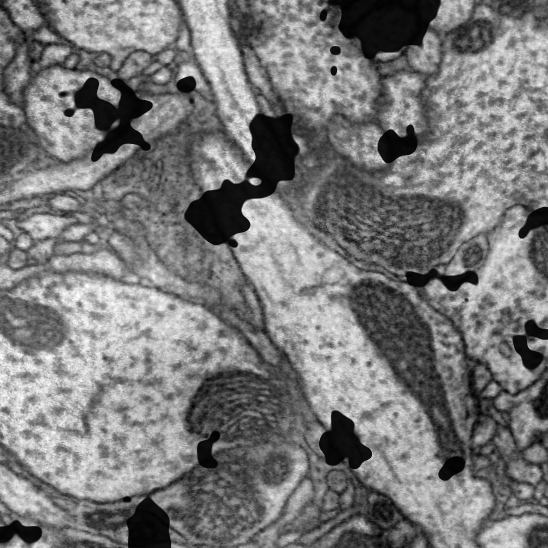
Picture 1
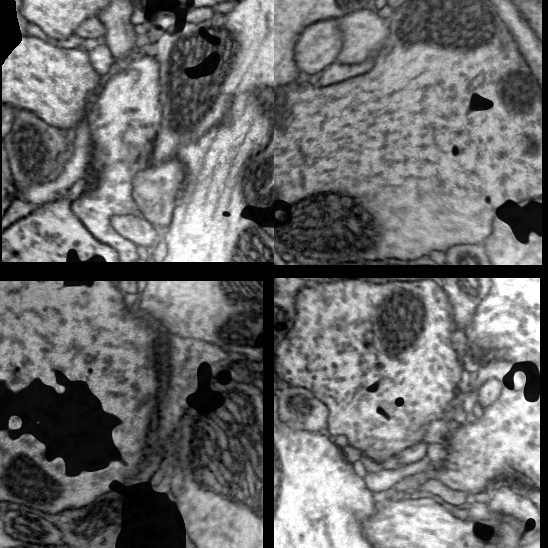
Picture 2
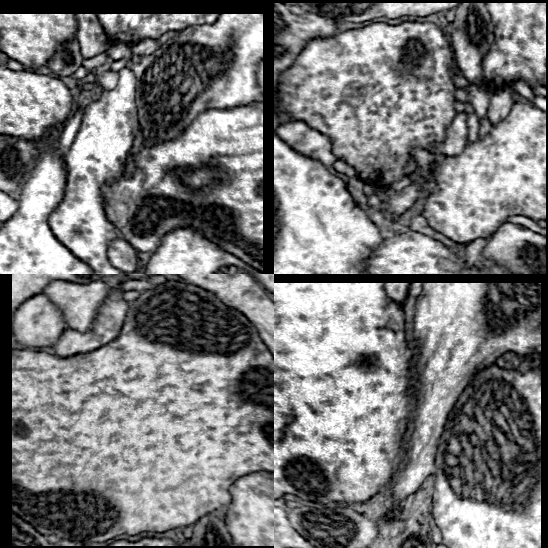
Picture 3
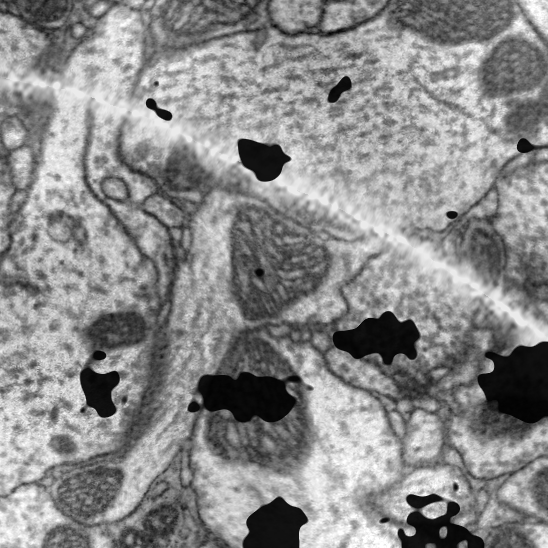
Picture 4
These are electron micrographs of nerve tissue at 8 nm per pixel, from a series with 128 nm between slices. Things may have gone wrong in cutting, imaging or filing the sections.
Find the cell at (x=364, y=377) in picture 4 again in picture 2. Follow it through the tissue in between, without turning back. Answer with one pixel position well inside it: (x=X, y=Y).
(x=299, y=409)

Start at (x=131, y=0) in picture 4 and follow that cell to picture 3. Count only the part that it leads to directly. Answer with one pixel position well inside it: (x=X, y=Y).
(x=144, y=46)

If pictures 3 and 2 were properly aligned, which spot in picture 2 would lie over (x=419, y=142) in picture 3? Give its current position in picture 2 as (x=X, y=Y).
(x=415, y=406)

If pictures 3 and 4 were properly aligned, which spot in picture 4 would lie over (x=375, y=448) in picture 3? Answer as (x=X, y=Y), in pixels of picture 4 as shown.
(x=132, y=414)

